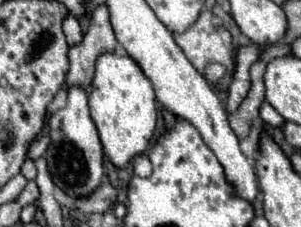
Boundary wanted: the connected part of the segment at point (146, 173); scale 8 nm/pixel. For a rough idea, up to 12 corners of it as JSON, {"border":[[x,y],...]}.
{"border":[[146,155],[134,159],[134,173],[150,177],[152,165]]}

